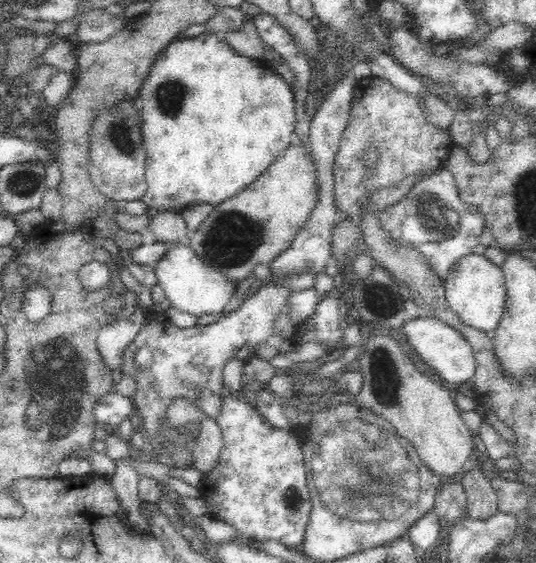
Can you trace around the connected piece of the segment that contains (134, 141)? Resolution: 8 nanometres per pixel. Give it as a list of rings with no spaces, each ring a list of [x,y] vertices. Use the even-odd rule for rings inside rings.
[[[125,100],[103,111],[90,131],[90,158],[87,163],[89,177],[99,193],[110,200],[128,201],[142,199],[148,188],[145,177],[145,148],[138,128],[138,111],[133,101]]]

